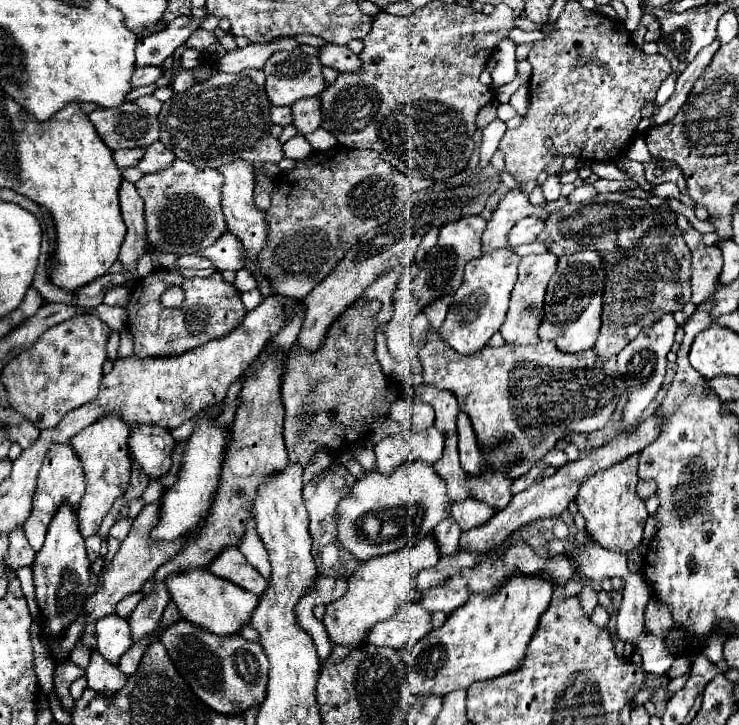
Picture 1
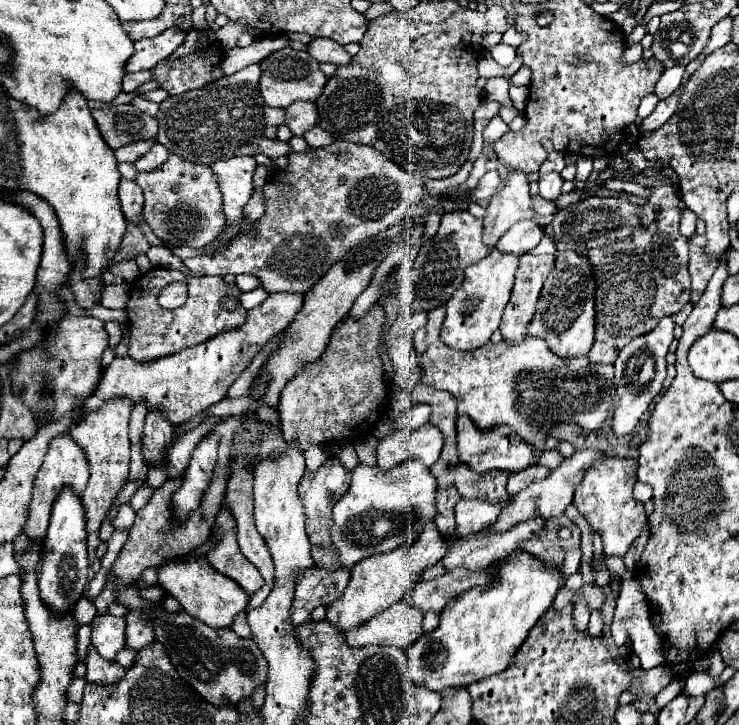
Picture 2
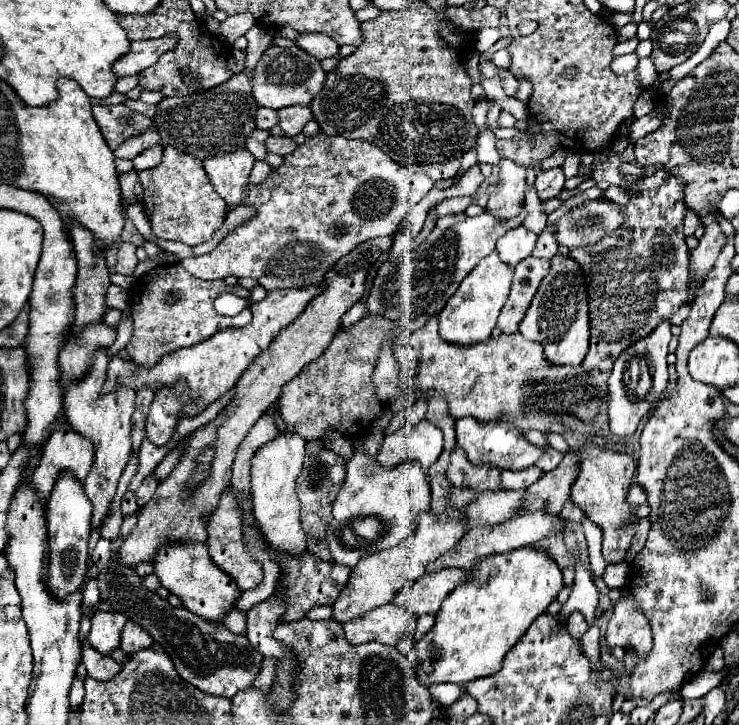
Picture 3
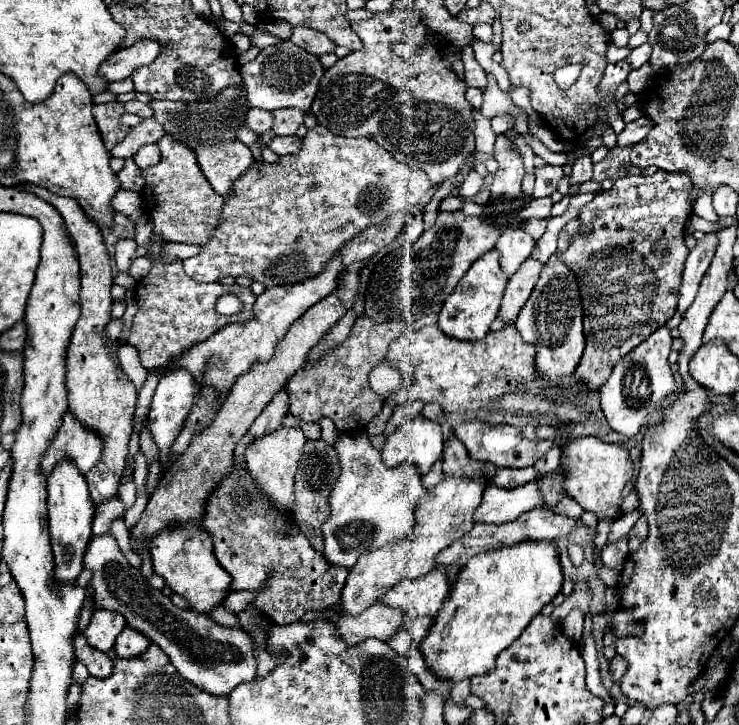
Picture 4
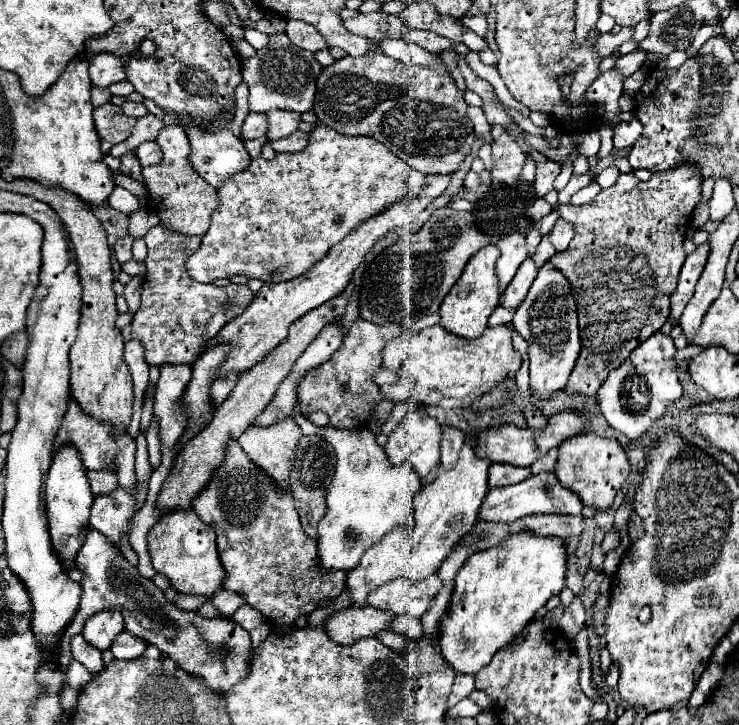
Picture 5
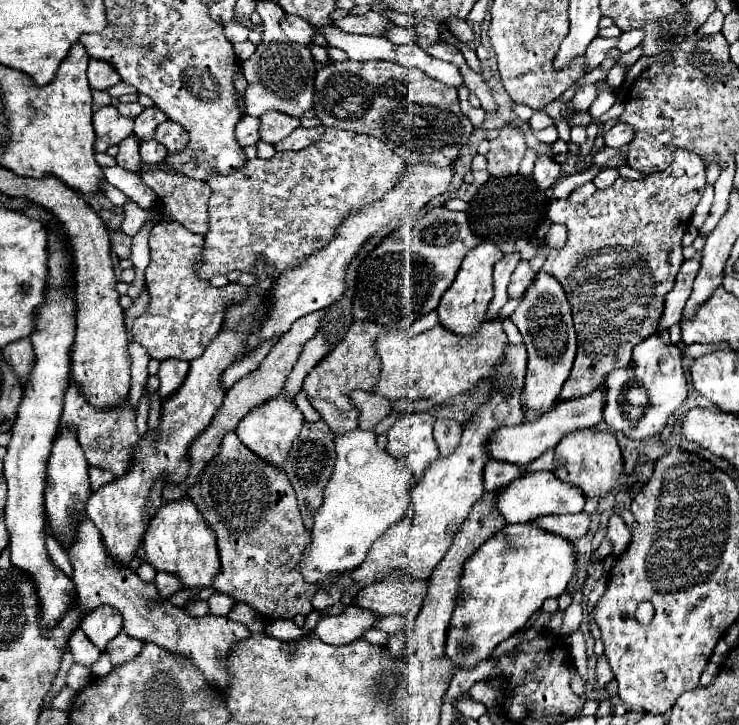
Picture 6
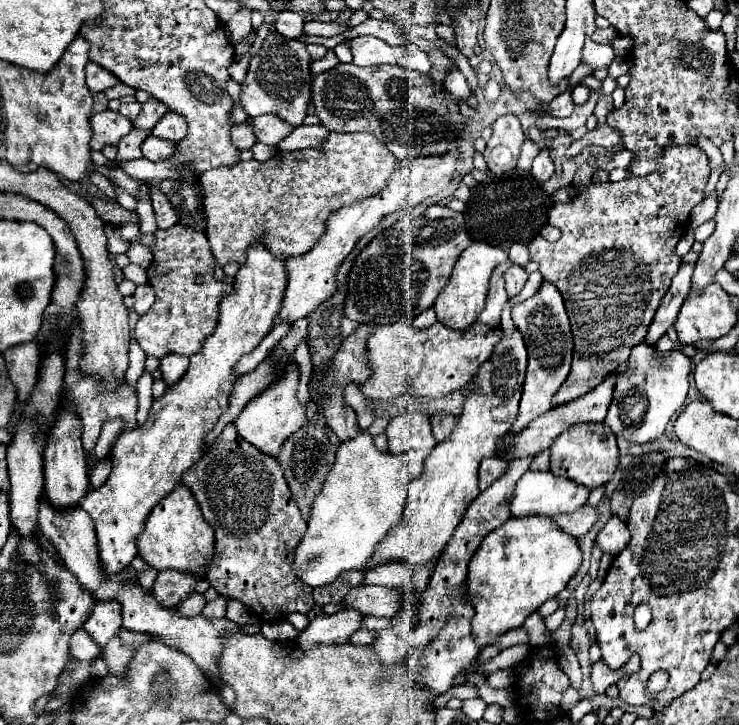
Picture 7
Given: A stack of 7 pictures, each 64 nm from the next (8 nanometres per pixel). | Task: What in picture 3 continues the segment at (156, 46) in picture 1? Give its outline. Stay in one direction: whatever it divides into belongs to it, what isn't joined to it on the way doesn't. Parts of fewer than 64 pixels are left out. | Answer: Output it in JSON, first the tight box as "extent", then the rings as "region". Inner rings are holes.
{"extent":[112,34,176,78],"region":[[[172,34],[162,36],[158,40],[132,42],[132,50],[128,54],[124,54],[124,58],[116,60],[116,64],[112,66],[112,72],[116,74],[116,78],[134,76],[140,70],[154,66],[164,52],[172,50],[172,46],[176,46],[176,36],[172,36]]]}

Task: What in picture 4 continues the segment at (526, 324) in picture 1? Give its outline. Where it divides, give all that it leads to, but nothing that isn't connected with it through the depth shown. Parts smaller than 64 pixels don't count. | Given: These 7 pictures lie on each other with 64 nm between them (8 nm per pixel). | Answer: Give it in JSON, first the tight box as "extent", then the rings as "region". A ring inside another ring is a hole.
{"extent":[500,258,542,324],"region":[[[528,258],[522,262],[522,266],[518,268],[518,272],[508,280],[504,298],[502,298],[502,306],[500,306],[500,316],[504,316],[508,322],[512,324],[520,312],[520,308],[524,306],[524,302],[528,300],[534,284],[538,282],[542,264],[536,262],[534,258]]]}

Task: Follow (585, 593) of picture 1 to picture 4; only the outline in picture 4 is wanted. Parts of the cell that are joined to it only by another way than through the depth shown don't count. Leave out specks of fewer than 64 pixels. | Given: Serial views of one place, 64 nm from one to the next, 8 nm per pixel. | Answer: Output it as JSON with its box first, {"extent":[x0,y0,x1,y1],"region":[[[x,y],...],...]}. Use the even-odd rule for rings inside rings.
{"extent":[562,608,584,642],"region":[[[574,608],[574,610],[562,620],[562,632],[564,632],[570,640],[574,640],[574,642],[578,642],[578,640],[582,638],[582,626],[584,626],[584,612],[582,612],[580,608]]]}

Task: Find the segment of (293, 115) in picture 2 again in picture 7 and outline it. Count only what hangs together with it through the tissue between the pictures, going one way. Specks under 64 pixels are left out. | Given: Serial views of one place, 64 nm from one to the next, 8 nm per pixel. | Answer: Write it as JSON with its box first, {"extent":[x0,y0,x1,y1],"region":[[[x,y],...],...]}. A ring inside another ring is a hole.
{"extent":[248,114,294,146],"region":[[[272,114],[256,116],[256,118],[250,118],[248,122],[252,122],[256,142],[262,142],[268,146],[276,146],[278,142],[282,142],[282,138],[286,138],[294,130],[288,122],[280,120],[278,116],[272,116]]]}

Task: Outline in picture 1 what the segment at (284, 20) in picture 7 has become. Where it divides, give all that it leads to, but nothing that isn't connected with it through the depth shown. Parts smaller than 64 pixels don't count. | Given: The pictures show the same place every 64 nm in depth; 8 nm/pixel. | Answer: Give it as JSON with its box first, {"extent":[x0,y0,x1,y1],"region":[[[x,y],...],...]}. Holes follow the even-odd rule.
{"extent":[318,44,360,72],"region":[[[324,44],[318,50],[318,58],[324,66],[332,66],[338,72],[352,72],[360,68],[360,60],[356,54],[350,52],[348,46],[336,46],[336,44]]]}

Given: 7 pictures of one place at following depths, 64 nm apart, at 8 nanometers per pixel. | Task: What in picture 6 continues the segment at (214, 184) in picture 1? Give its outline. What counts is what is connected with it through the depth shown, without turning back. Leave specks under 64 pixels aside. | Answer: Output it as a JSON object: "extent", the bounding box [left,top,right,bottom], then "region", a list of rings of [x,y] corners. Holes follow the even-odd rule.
{"extent":[142,120,210,234],"region":[[[166,120],[162,122],[158,128],[156,128],[156,134],[154,138],[164,144],[168,148],[168,152],[178,152],[186,146],[188,142],[188,132],[184,130],[184,126],[180,126],[178,122],[172,122],[172,120]],[[144,172],[142,180],[156,192],[162,204],[176,222],[184,224],[194,234],[208,232],[208,198],[210,188],[206,182],[184,178],[172,172]]]}

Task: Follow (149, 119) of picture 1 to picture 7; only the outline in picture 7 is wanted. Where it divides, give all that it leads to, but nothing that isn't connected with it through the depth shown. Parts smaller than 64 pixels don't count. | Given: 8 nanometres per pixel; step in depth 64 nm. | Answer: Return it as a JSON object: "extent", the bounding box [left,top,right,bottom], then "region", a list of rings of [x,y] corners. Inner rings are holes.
{"extent":[90,110,132,150],"region":[[[112,110],[94,114],[90,118],[90,126],[92,126],[92,140],[90,140],[92,150],[102,150],[108,144],[116,146],[120,138],[126,136],[128,130],[132,130],[132,122]]]}

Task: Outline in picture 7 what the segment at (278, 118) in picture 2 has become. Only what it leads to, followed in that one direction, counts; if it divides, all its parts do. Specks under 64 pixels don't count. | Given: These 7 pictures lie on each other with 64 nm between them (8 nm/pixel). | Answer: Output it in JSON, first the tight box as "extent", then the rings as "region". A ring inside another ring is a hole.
{"extent":[232,122,256,152],"region":[[[248,122],[238,124],[238,126],[232,128],[232,144],[236,146],[236,150],[240,150],[240,152],[248,150],[248,148],[254,146],[254,142],[256,142],[256,138],[254,138],[254,132],[248,126]]]}

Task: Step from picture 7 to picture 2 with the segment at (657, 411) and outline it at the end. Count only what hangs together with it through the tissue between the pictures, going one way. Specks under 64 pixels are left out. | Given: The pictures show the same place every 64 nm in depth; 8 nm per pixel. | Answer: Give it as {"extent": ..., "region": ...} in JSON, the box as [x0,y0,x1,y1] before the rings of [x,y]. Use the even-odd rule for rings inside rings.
{"extent":[612,316,674,436],"region":[[[668,316],[668,318],[660,320],[654,330],[650,330],[644,336],[634,338],[628,346],[624,346],[624,350],[620,350],[620,354],[614,362],[614,370],[616,370],[614,380],[618,380],[618,384],[616,384],[618,404],[616,404],[614,416],[612,416],[612,432],[616,436],[632,434],[636,430],[640,418],[652,404],[652,400],[662,392],[662,382],[666,378],[666,354],[668,354],[670,342],[674,340],[672,330],[674,330],[674,322]]]}

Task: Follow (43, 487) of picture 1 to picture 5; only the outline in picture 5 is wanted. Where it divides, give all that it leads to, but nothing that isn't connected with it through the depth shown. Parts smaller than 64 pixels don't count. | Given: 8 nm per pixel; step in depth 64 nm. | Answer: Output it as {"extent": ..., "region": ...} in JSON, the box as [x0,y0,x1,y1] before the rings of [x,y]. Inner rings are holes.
{"extent":[54,398,136,488],"region":[[[70,398],[68,402],[68,410],[62,418],[60,430],[56,434],[56,442],[54,442],[54,450],[62,444],[74,444],[80,452],[82,452],[82,462],[86,470],[104,470],[104,468],[112,468],[116,470],[116,478],[118,484],[122,488],[130,488],[136,474],[134,474],[134,454],[136,454],[136,440],[130,436],[130,432],[124,434],[112,434],[112,426],[104,426],[104,422],[94,422],[94,418],[88,418],[88,414],[84,414],[78,406],[76,400]]]}

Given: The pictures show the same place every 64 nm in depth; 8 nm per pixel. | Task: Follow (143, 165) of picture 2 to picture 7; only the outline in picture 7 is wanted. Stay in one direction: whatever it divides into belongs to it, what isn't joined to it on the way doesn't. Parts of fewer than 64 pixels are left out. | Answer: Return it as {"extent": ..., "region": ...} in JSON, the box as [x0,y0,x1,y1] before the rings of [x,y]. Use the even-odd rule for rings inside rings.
{"extent":[142,136,176,162],"region":[[[148,136],[142,144],[142,154],[144,158],[152,160],[152,162],[160,162],[160,160],[168,160],[170,156],[176,154],[176,142],[168,142],[156,136]]]}

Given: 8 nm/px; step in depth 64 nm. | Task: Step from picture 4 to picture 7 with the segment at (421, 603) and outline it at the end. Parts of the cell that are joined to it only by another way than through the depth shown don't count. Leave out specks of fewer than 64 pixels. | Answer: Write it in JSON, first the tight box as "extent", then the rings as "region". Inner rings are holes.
{"extent":[342,584,404,618],"region":[[[360,584],[346,594],[342,604],[352,610],[360,610],[360,614],[364,614],[364,616],[392,618],[396,614],[396,610],[402,606],[402,600],[404,600],[404,596],[400,590]]]}

